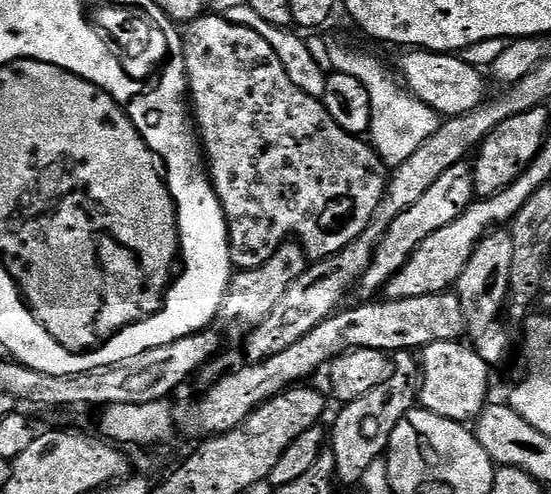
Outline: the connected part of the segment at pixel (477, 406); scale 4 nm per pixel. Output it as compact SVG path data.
M464 341L436 342L424 347L419 354L420 409L462 424L472 423L490 401L489 373L489 364Z

